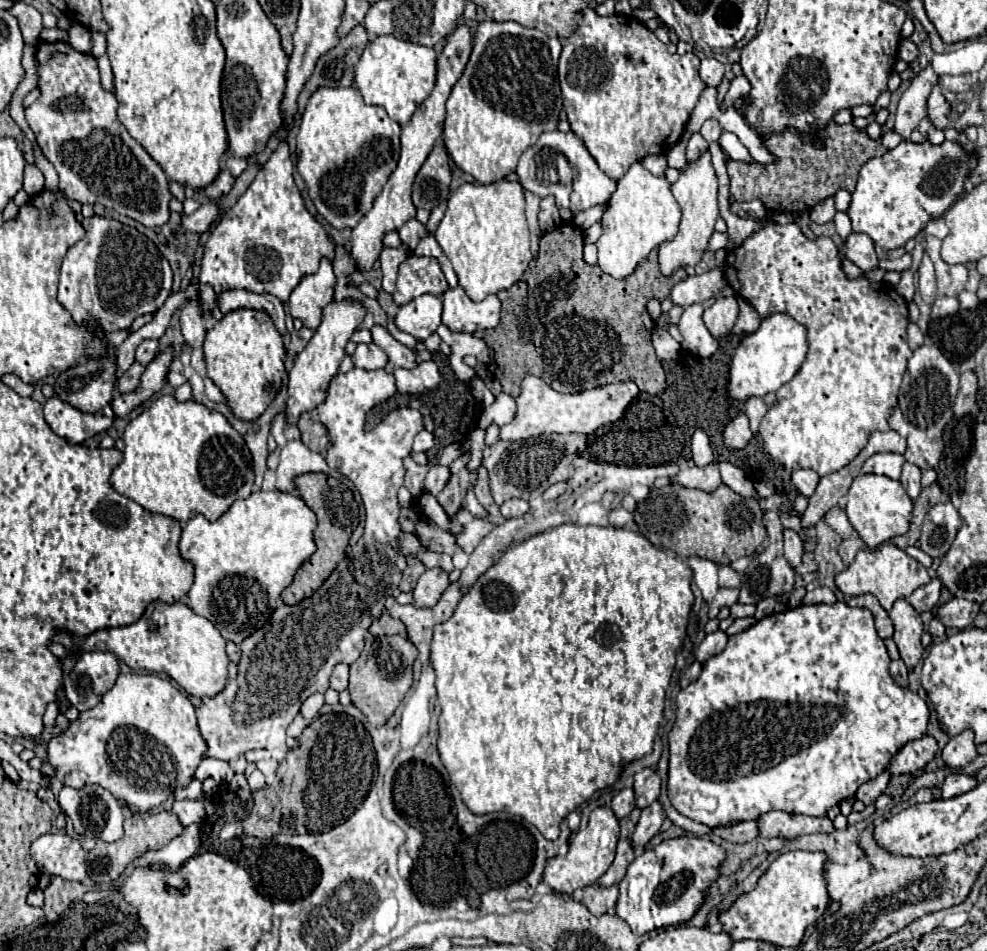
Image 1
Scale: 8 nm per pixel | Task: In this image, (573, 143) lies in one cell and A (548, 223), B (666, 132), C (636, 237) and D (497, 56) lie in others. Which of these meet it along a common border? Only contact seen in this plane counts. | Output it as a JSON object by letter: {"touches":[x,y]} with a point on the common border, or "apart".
{"A":{"touches":[553,198]},"B":{"touches":[592,156]},"C":{"touches":[611,193]},"D":{"touches":[532,146]}}

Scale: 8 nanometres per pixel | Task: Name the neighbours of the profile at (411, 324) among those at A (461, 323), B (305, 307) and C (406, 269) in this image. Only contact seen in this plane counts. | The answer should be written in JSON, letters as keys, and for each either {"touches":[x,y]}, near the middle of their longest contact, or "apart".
{"A":{"touches":[441,309]},"B":"apart","C":{"touches":[421,295]}}

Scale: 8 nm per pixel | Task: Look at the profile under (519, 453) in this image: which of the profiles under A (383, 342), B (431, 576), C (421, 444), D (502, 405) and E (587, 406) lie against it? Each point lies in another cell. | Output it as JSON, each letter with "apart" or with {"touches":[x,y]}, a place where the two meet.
{"A":"apart","B":"apart","C":"apart","D":"apart","E":{"touches":[549,433]}}

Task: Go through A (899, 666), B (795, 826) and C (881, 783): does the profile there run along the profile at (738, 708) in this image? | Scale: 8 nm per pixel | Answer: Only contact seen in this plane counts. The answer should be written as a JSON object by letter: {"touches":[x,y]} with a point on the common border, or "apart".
{"A":{"touches":[892,677]},"B":{"touches":[790,812]},"C":{"touches":[868,780]}}

